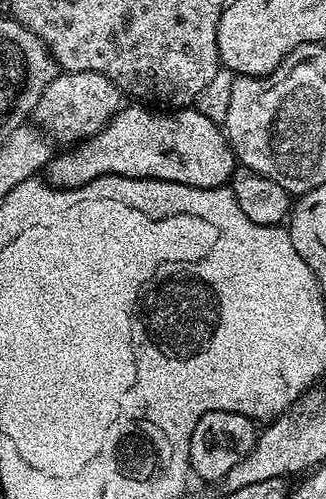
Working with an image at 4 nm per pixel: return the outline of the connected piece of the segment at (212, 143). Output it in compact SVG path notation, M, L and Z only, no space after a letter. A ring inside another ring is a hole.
M128 105L121 106L120 110L116 112L116 116L113 117L97 135L93 135L90 139L85 139L75 145L69 146L68 151L64 151L61 153L53 154L51 163L48 164L46 168L46 179L47 182L51 183L53 187L62 187L62 188L70 188L70 187L81 187L82 185L86 185L90 181L94 181L99 175L121 175L122 177L130 177L131 179L161 179L162 181L166 181L167 183L181 183L182 185L186 185L187 187L199 187L201 192L208 193L208 190L211 187L220 187L229 182L232 177L233 171L236 170L238 166L238 160L235 153L232 151L232 145L228 142L227 135L224 134L221 124L215 123L210 120L209 117L206 117L200 111L195 109L172 109L167 113L169 115L163 115L163 110L153 109L148 105L136 105L140 107L128 107Z

